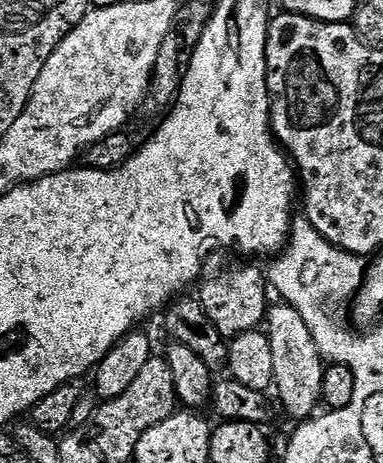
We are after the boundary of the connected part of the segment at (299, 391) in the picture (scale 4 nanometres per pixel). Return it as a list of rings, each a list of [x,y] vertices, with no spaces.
[[[284,302],[277,304],[276,308],[274,305],[265,317],[267,323],[265,333],[271,340],[273,352],[275,376],[273,388],[274,391],[279,391],[279,398],[291,415],[307,418],[316,411],[315,407],[320,407],[323,399],[325,363],[316,343],[313,342],[313,334],[309,334],[309,326],[305,326],[301,314],[297,314],[297,310],[291,304]]]

